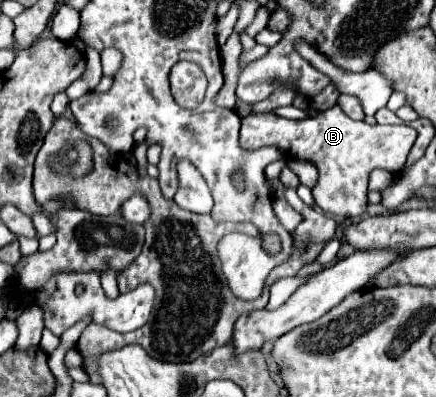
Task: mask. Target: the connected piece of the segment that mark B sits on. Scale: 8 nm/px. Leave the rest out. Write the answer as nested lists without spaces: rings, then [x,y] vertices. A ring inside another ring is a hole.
[[[339,105],[301,121],[285,119],[273,113],[257,113],[247,115],[241,123],[241,147],[245,151],[277,145],[285,157],[313,163],[319,171],[317,187],[313,187],[317,205],[323,211],[345,217],[355,217],[365,211],[369,173],[373,169],[385,169],[391,175],[397,175],[403,169],[413,144],[414,129],[409,125],[369,125],[365,121],[353,121],[341,111]]]

